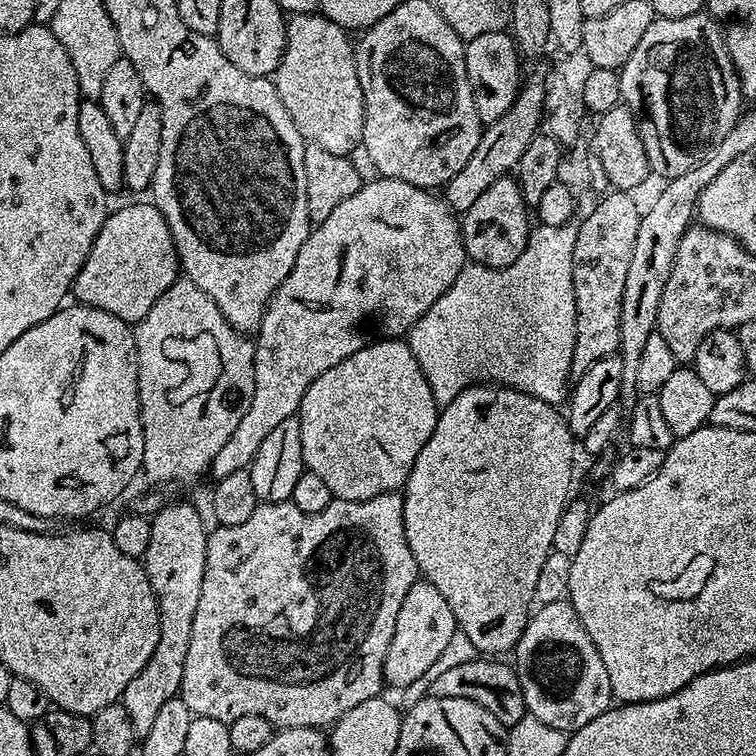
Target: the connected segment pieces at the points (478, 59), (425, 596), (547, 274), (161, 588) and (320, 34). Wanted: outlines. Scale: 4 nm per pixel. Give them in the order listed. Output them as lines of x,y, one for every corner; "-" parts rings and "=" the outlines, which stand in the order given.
507,31
478,34
478,38
465,43
464,57
470,90
474,94
474,110
478,110
481,125
487,126
498,122
498,118
502,118
502,114
510,110
514,98
520,93
522,56
516,47
515,40
=
417,578
410,586
402,610
398,610
398,622
394,622
394,638
390,638
390,650
386,650
384,663
384,683
390,689
403,690
426,673
449,644
458,625
450,602
438,594
436,587
429,580
=
575,223
563,224
562,226
546,226
540,224
533,227
528,234
528,241
522,254
517,260
505,268
487,268
486,265
473,262
465,263
464,269
454,278
450,290
446,290
418,318
415,326
407,334
407,342
414,358
418,358
418,366
422,366
422,374
426,374
426,382
430,382
430,390
434,394
437,405
443,406
454,402
462,390
479,385
481,382
491,382
496,386
516,388
519,392
530,394
547,404
563,405
570,395
570,377
573,375
572,359
574,358
574,338
576,337
576,311
574,310
574,282
572,281
572,255
574,254
574,242
576,241
577,225
=
191,502
167,504
157,508
151,517
150,546
146,546
146,554
142,557
146,578
150,578
150,586
154,590
158,602
158,614
160,615
158,646
154,646
154,654
150,654
150,662
146,662
146,666
142,666
142,670
138,670
138,674
134,674
130,686
126,686
122,697
126,714
130,714
130,722
134,722
134,730
137,737
140,738
150,734
150,726
154,726
154,718
158,715
158,710
162,710
162,705
170,702
170,698
180,695
182,669
186,667
186,654
190,650
190,629
194,626
194,613
198,610
198,598
202,598
202,578
206,570
208,533
202,526
202,518
198,518
198,510
=
296,14
287,21
288,37
280,65
274,73
274,83
294,126
310,144
330,150
330,154
348,156
361,147
364,138
364,99
358,82
356,54
349,33
319,14

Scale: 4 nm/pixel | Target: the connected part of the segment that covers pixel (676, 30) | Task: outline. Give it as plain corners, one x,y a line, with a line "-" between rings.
704,10
686,18
653,18
634,54
630,54
624,67
619,69
619,74
620,99
636,120
651,175
664,176
665,181
678,178
686,174
686,170
702,163
714,146
730,134
730,126
734,126
742,111
740,79
732,65
728,43
724,41
721,25

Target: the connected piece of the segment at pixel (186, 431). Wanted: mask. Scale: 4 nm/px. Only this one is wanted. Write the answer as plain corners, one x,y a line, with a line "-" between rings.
177,278
170,286
170,290
166,290
166,294
162,294
162,298
158,298
154,302
154,306
150,306
146,318
142,318
139,324
135,325
134,331
136,353
138,354
138,402
142,418
143,475
145,477
148,475
156,484
168,484
171,480
188,480
191,476
202,475
203,472
205,475
211,469
214,454
218,454
218,450
222,450
222,446
230,438
230,434
234,434
234,429
242,419
242,414
246,414
246,410
250,410
250,402
254,398
255,343
245,333
230,326
230,322
226,322
222,310
218,310
218,306
214,306
212,299
202,290
198,290
198,286
194,286
194,282
187,278

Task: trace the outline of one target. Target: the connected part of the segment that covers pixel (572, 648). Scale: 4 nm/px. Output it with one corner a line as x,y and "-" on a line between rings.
567,599
540,604
529,615
528,625
515,646
515,656
514,667
522,686
524,707
527,715
538,718
538,722
571,734
613,707
610,674
606,674
598,646
590,642
586,626
582,626

